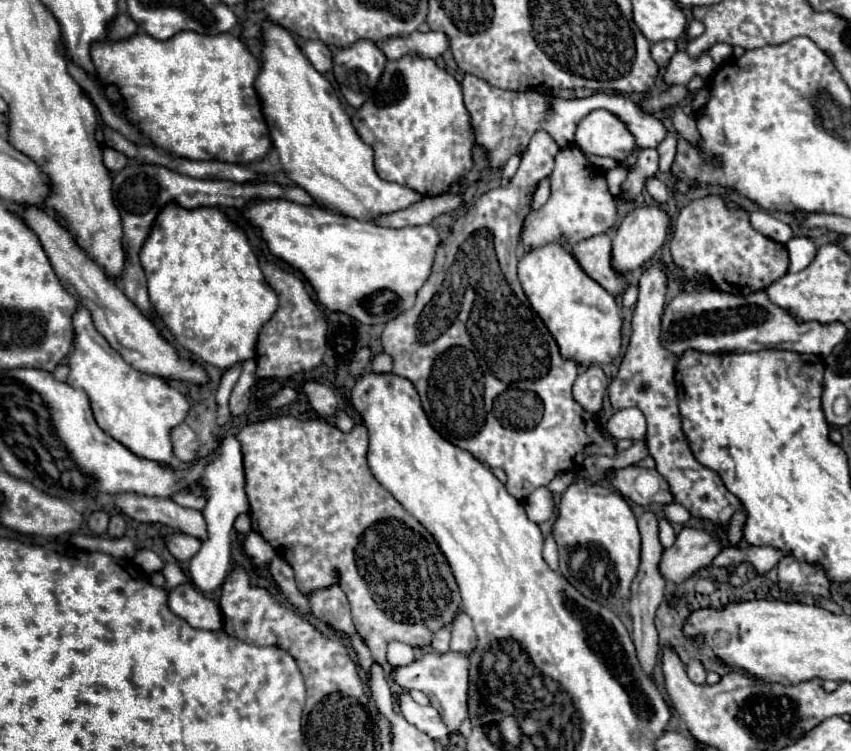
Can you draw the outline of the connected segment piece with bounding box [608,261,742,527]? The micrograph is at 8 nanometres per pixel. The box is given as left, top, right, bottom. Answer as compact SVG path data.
M658 261L650 269L642 273L638 283L638 303L632 317L632 335L628 351L620 363L618 375L612 379L608 393L610 403L614 409L624 407L638 407L646 421L646 443L648 453L656 461L656 471L668 481L670 493L674 501L684 505L692 517L708 519L718 527L726 527L732 521L732 515L742 509L742 503L736 495L732 495L716 471L700 465L682 433L680 427L680 411L678 411L678 393L674 383L674 369L676 369L676 355L670 353L662 345L660 325L664 313L664 293L666 293L666 271L664 265Z

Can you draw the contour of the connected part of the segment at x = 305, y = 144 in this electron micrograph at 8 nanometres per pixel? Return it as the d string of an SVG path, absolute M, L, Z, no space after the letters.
M266 19L262 21L262 39L262 67L254 87L262 99L270 139L280 153L286 175L326 209L364 221L420 201L420 193L378 177L372 149L356 135L334 87L312 67L294 37Z

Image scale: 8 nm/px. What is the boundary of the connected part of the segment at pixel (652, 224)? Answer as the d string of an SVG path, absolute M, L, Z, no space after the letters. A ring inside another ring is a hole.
M634 207L612 233L612 267L618 275L628 275L640 269L664 243L668 229L668 215L660 207Z

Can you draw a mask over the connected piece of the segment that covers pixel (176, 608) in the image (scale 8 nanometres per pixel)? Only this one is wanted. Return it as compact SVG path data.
M184 583L168 591L168 605L172 613L196 629L222 629L220 607L210 597L200 593L192 583Z

